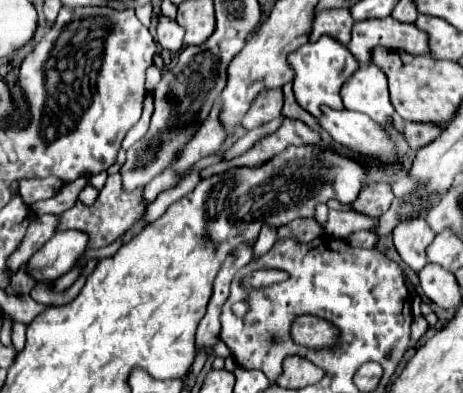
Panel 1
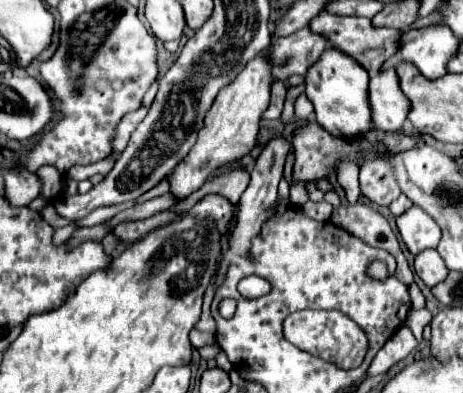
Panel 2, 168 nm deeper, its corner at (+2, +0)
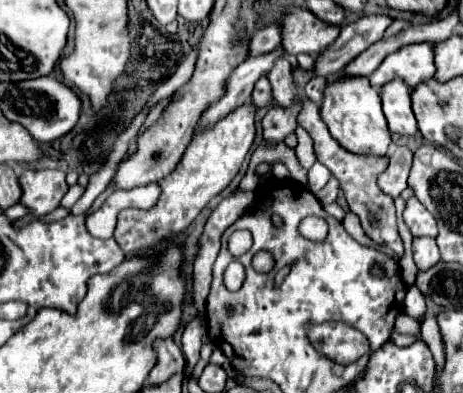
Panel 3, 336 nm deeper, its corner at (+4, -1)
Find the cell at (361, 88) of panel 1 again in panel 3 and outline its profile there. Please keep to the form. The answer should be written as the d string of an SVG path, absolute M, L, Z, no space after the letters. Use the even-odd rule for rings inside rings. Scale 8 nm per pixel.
M395 78L395 82L387 82L387 86L383 86L383 90L379 92L389 130L395 134L417 132L417 122L411 110L411 98L407 88L409 86L405 82L399 82L399 78Z

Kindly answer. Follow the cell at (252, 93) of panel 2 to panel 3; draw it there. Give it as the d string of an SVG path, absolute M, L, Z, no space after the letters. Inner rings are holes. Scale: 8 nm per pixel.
M247 102L243 108L235 108L231 114L215 122L209 128L197 128L191 144L185 150L183 160L179 166L159 182L161 196L159 202L149 210L123 210L119 212L117 228L115 228L115 242L119 242L121 250L127 256L147 254L151 250L159 250L163 242L171 240L171 234L185 230L195 216L203 210L203 206L217 196L233 176L239 172L247 152L255 140L255 104Z

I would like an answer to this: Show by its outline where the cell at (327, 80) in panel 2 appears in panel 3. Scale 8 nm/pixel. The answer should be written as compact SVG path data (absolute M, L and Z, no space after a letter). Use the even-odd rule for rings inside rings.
M341 74L333 82L327 82L319 112L331 136L349 152L387 154L389 144L391 144L391 134L389 134L387 120L381 110L379 92L371 88L367 78L343 78Z

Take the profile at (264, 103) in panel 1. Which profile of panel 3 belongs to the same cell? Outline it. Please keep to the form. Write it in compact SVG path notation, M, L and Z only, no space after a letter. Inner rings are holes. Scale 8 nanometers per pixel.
M261 78L257 84L255 84L255 90L251 94L253 102L257 108L269 108L273 106L273 94L271 94L271 84L267 82L267 78Z

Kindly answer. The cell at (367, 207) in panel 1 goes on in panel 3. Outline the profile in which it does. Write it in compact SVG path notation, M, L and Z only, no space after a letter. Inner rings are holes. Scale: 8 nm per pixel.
M405 146L391 148L389 166L377 178L377 186L383 190L383 194L397 198L407 188L411 160L413 160L413 152L409 148L405 148Z

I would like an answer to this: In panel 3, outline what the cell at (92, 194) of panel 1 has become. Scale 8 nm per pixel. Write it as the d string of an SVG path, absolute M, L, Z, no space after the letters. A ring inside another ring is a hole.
M75 184L75 186L71 186L69 188L69 192L63 196L63 200L61 200L61 206L65 206L65 208L71 208L79 198L81 198L81 194L85 192L85 188L83 186L79 186L79 184Z

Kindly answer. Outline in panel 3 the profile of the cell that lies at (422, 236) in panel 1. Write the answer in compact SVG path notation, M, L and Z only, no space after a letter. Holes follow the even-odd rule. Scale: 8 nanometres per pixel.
M417 198L407 200L407 206L403 210L403 220L405 220L407 228L411 230L413 238L417 238L417 236L435 238L437 236L437 222L435 222L433 214Z

